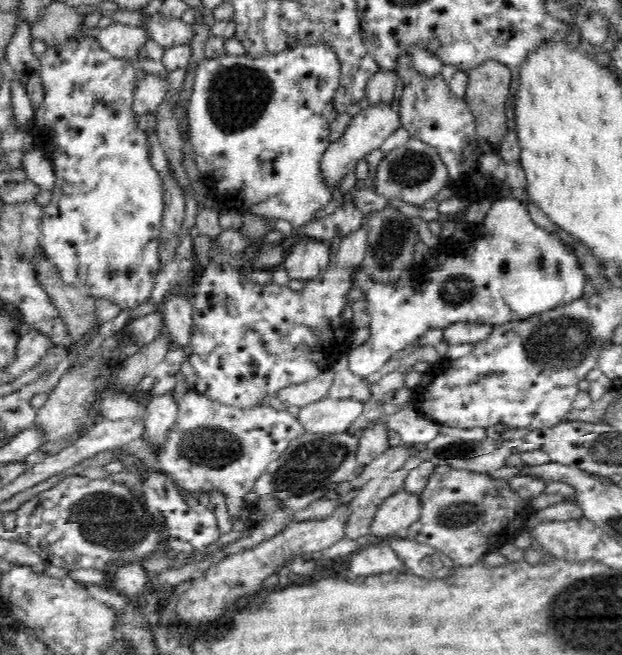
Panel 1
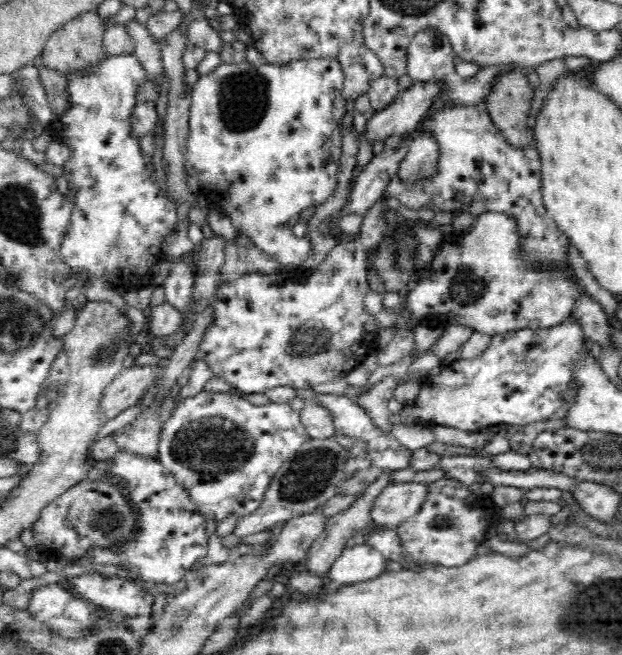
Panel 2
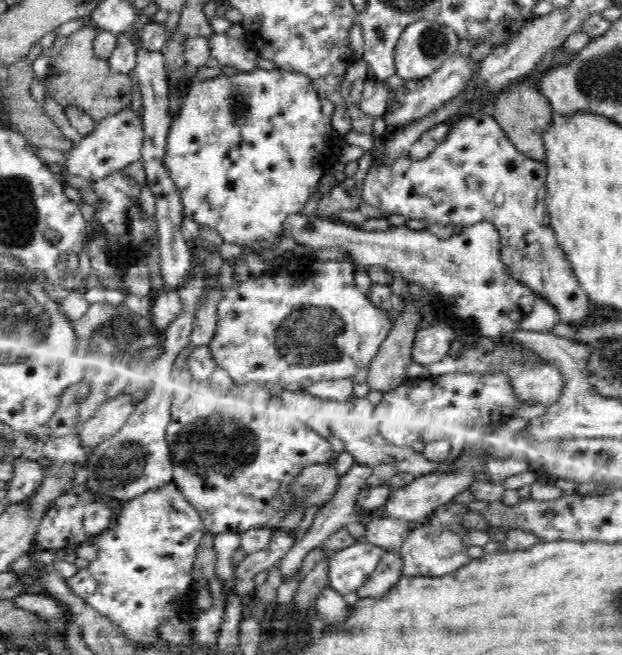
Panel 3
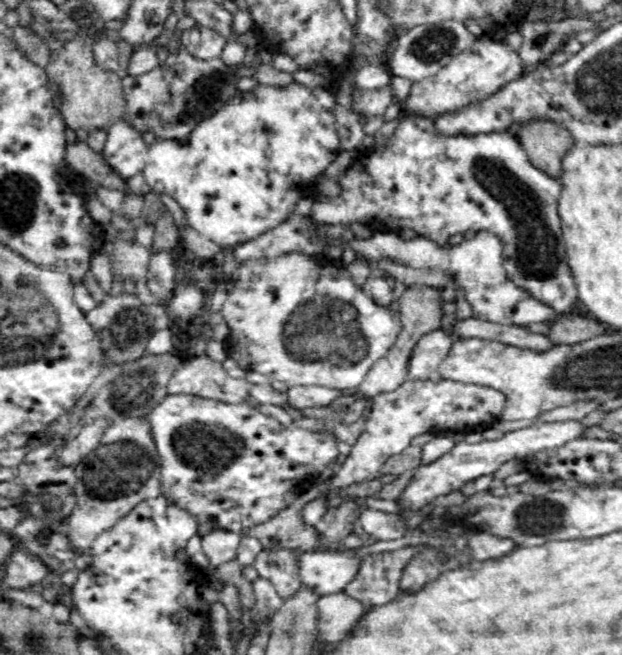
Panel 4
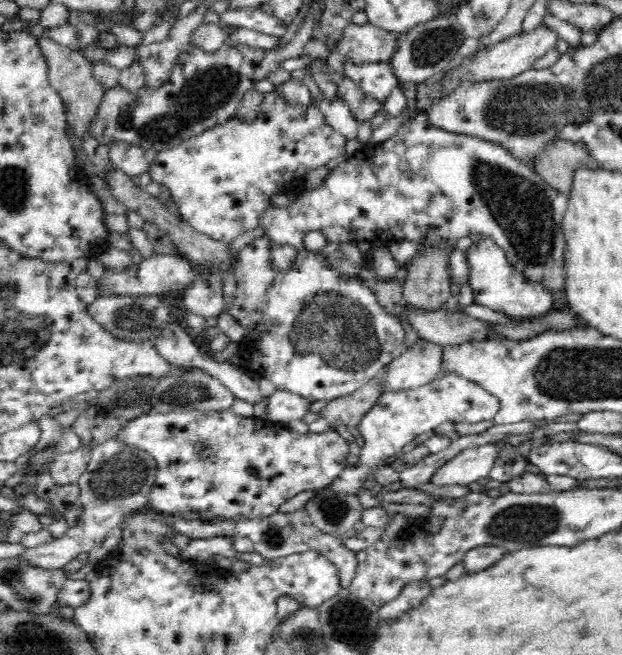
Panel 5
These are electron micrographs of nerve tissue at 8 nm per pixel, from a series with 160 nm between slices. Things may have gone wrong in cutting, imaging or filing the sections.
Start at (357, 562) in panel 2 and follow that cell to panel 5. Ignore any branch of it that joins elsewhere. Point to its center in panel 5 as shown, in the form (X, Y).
(163, 619)

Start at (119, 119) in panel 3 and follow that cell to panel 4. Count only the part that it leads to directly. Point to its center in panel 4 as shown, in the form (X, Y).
(126, 151)

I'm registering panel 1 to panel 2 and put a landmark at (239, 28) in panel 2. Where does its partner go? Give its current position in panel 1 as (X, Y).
(231, 29)

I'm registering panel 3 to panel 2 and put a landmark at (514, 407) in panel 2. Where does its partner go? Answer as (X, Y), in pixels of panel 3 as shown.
(509, 406)

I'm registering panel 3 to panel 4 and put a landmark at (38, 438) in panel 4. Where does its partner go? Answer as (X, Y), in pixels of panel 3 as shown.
(43, 439)

